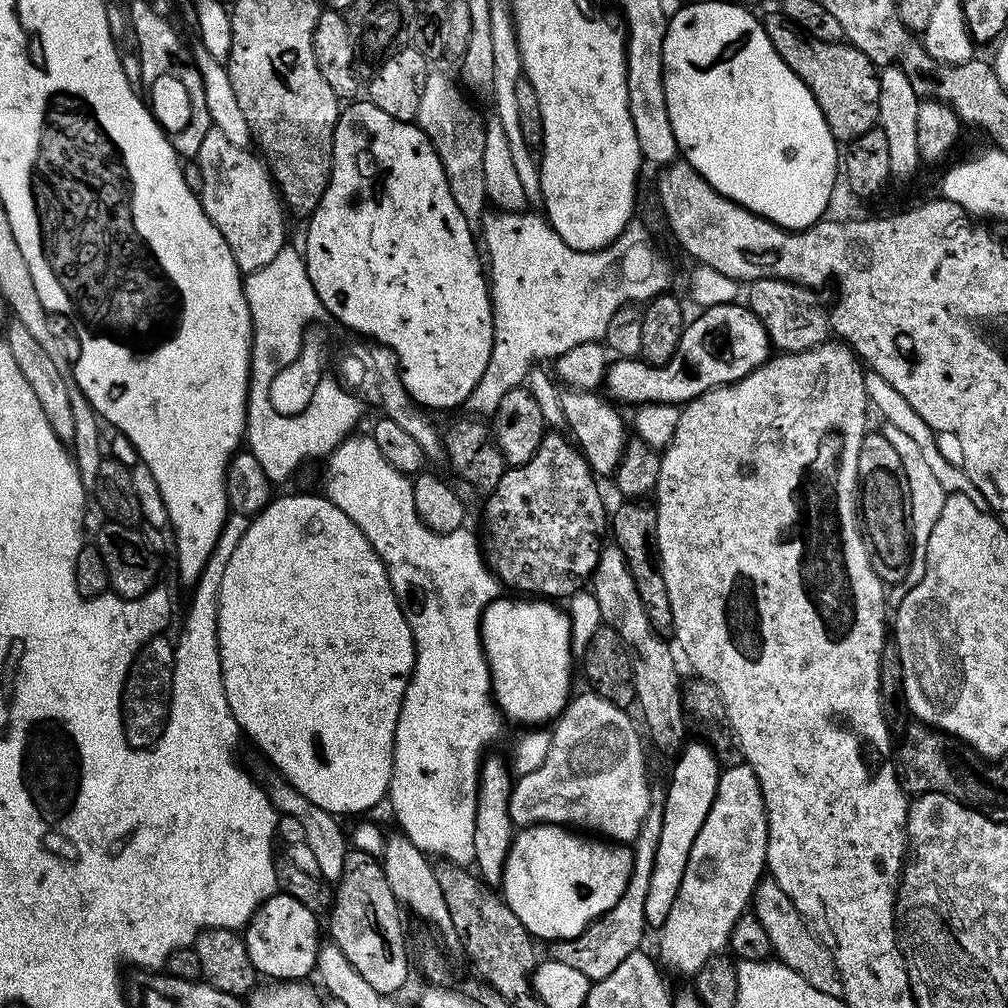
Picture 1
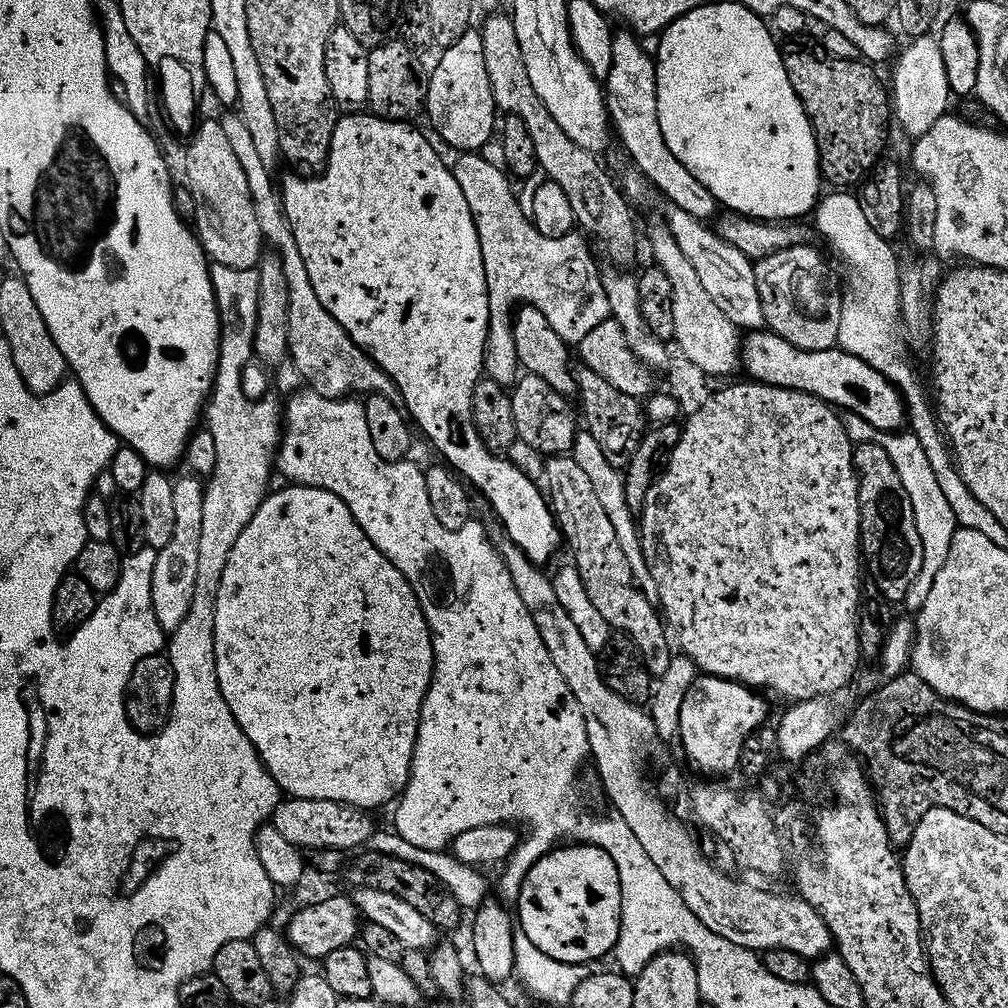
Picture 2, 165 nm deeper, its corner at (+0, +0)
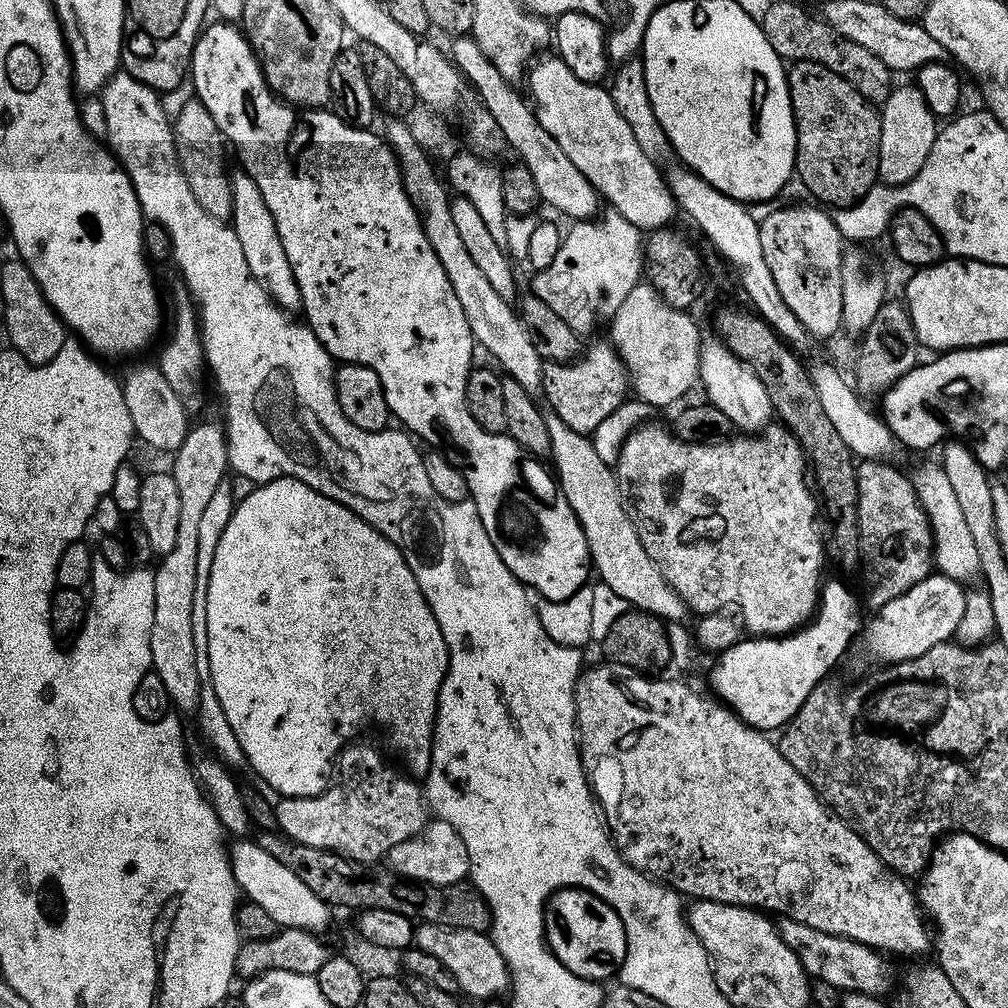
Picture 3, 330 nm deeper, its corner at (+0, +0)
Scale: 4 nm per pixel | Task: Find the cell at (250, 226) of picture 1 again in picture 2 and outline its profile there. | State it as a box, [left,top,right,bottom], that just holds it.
[183,119,266,270]

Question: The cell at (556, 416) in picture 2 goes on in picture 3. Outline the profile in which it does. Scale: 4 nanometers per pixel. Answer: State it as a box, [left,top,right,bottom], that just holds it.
[540,339,630,436]

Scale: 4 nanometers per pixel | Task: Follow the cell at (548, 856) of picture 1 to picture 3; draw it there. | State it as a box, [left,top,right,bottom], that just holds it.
[544,888,628,982]

